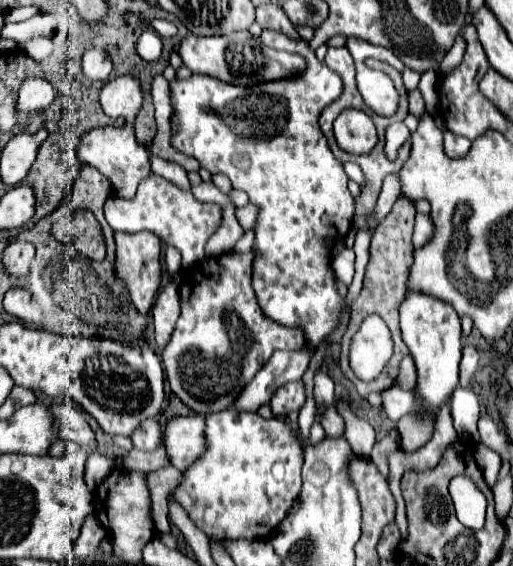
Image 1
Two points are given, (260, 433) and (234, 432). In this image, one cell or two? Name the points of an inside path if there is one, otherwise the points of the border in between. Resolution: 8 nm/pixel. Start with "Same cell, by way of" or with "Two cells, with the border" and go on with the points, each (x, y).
Same cell, by way of (253, 432)

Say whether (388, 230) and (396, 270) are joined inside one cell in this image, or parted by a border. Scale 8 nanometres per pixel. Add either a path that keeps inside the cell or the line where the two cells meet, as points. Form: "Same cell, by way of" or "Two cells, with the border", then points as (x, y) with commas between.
Same cell, by way of (392, 250)

